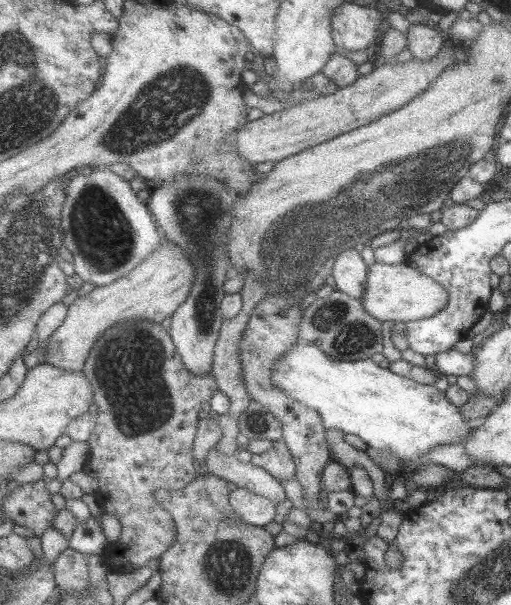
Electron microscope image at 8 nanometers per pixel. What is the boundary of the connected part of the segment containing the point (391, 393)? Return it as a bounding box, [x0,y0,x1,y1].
[273,341,478,465]

